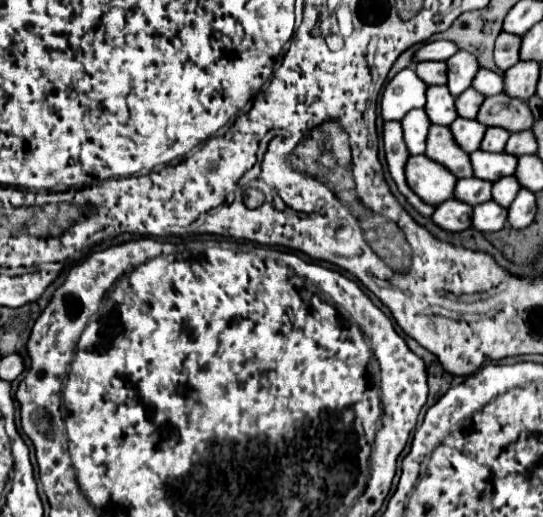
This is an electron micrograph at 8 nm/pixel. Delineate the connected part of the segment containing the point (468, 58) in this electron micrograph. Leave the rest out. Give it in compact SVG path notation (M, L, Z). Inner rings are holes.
M459 50L455 56L451 56L447 60L447 74L449 74L449 82L447 88L453 96L459 96L463 90L467 90L475 78L475 74L479 72L479 62L471 52Z

